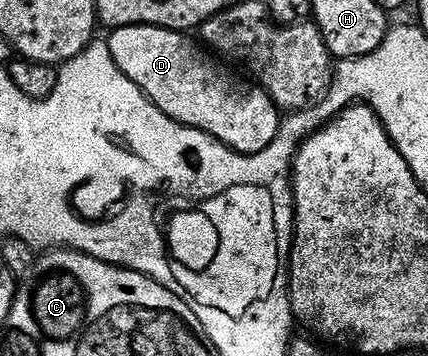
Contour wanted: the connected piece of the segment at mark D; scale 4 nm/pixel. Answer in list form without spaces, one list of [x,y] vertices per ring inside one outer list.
[[[130,24],[128,28],[117,28],[110,33],[109,51],[113,62],[133,83],[155,103],[167,117],[184,124],[187,128],[196,128],[207,132],[225,145],[239,153],[240,157],[252,157],[258,152],[264,152],[274,142],[281,131],[279,125],[280,109],[276,108],[274,100],[255,86],[252,92],[247,92],[243,100],[231,100],[231,88],[219,76],[211,76],[211,68],[202,64],[193,53],[187,49],[187,40],[182,31],[169,28],[159,28],[153,24]]]

